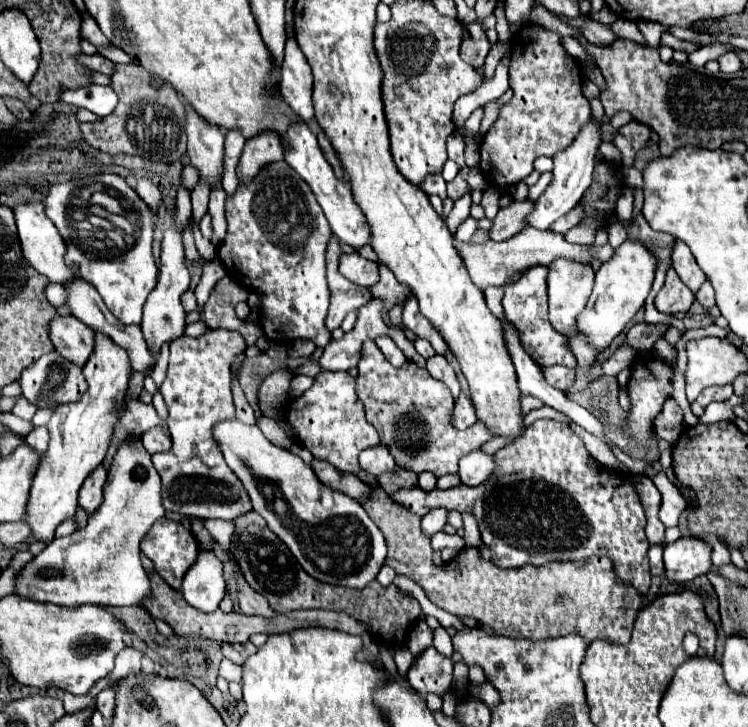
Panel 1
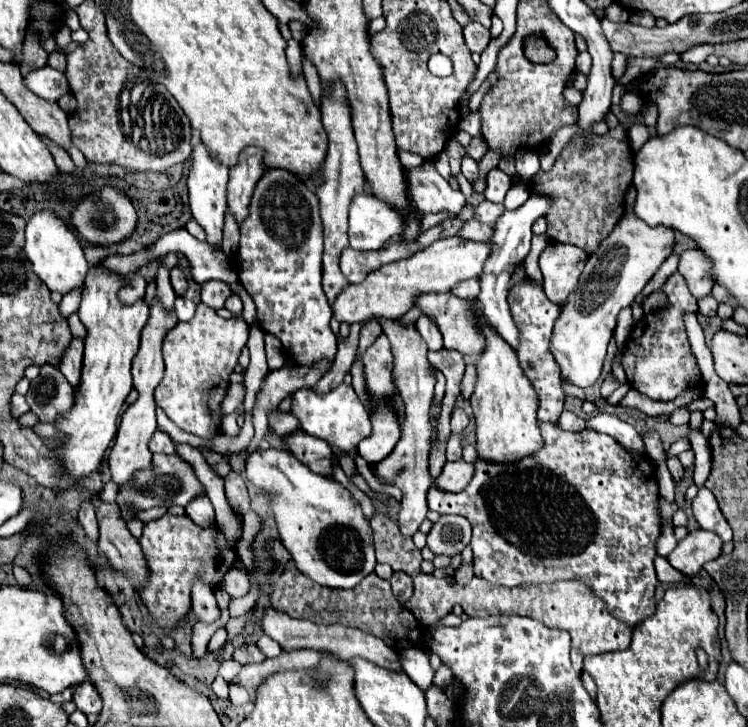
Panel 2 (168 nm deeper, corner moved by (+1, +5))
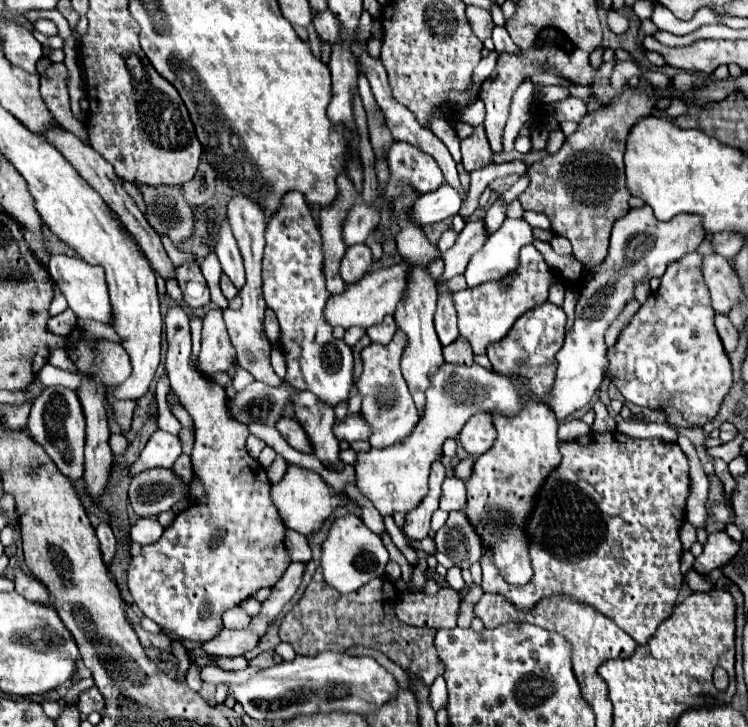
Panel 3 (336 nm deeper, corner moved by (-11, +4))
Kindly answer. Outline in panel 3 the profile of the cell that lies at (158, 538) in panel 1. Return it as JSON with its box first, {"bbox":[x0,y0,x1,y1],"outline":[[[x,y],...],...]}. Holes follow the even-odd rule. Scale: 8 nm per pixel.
{"bbox":[128,306,290,642],"outline":[[[174,306],[168,310],[166,318],[166,372],[172,390],[180,394],[180,402],[194,420],[196,442],[192,450],[192,470],[194,476],[202,482],[206,502],[190,504],[184,512],[180,512],[174,522],[164,530],[162,538],[156,544],[142,546],[142,552],[132,558],[128,566],[128,588],[142,610],[144,616],[152,618],[160,628],[166,628],[180,638],[188,638],[194,642],[212,640],[224,626],[220,626],[220,614],[238,606],[246,598],[254,596],[260,588],[272,588],[284,574],[290,564],[286,554],[284,538],[286,526],[270,500],[270,482],[266,478],[266,470],[262,464],[246,452],[248,426],[230,418],[226,408],[226,392],[220,384],[206,380],[190,368],[190,326],[188,314],[182,306]]]}

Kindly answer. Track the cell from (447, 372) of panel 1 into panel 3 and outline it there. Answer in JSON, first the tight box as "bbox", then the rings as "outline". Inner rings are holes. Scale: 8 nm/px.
{"bbox":[444,336,474,364],"outline":[[[458,336],[456,342],[452,342],[452,344],[448,344],[444,348],[444,360],[446,362],[452,362],[452,364],[472,364],[474,362],[472,358],[474,358],[472,348],[460,336]]]}

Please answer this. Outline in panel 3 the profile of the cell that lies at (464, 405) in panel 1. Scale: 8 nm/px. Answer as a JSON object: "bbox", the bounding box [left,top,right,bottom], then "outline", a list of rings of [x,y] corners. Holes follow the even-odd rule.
{"bbox":[460,414,496,456],"outline":[[[490,414],[472,416],[460,432],[460,442],[470,456],[484,454],[496,440],[496,428]]]}

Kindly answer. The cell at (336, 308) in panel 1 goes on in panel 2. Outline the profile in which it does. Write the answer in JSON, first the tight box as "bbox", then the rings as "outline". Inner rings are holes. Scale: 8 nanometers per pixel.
{"bbox":[316,83,366,305],"outline":[[[338,83],[332,93],[328,93],[328,97],[322,95],[322,123],[324,129],[328,133],[328,153],[324,159],[324,185],[320,185],[320,189],[316,189],[316,195],[320,199],[320,215],[322,215],[322,225],[324,225],[324,257],[322,257],[322,287],[324,293],[328,297],[328,303],[332,305],[336,301],[336,297],[344,291],[344,287],[348,285],[348,279],[342,275],[338,261],[340,261],[340,253],[344,247],[348,247],[348,205],[352,201],[354,195],[362,193],[366,189],[366,181],[364,181],[364,173],[358,161],[358,147],[356,147],[356,139],[352,133],[352,125],[350,125],[350,109],[346,103],[346,95],[342,85]]]}

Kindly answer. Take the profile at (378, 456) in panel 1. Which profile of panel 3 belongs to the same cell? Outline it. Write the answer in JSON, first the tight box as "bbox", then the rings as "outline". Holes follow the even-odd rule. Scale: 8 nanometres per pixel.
{"bbox":[356,330,418,448],"outline":[[[398,330],[390,344],[386,346],[370,344],[360,352],[364,368],[362,368],[360,378],[356,380],[356,388],[362,394],[360,414],[364,414],[364,420],[372,426],[372,434],[368,438],[372,448],[386,448],[386,446],[396,444],[398,440],[406,438],[418,422],[418,410],[414,406],[414,400],[400,372],[400,356],[404,352],[406,340],[408,338],[404,338],[404,334],[400,334]]]}

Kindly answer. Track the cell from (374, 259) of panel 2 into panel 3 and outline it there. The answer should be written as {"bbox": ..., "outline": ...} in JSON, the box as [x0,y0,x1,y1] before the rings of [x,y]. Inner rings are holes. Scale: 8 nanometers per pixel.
{"bbox":[340,244,372,284],"outline":[[[364,244],[350,246],[340,262],[340,276],[348,284],[358,282],[368,272],[370,264],[372,264],[372,254],[370,254],[368,246],[364,246]]]}

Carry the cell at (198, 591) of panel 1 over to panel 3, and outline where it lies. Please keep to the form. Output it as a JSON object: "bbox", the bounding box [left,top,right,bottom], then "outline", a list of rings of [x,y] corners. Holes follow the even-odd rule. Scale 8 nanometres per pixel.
{"bbox":[222,606,252,630],"outline":[[[240,606],[226,610],[222,620],[224,620],[224,628],[238,628],[238,630],[242,630],[244,626],[248,626],[248,622],[252,622],[252,618]]]}

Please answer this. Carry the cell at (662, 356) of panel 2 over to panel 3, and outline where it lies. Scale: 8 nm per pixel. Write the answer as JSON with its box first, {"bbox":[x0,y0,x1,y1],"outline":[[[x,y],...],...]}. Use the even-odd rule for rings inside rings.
{"bbox":[604,252,732,430],"outline":[[[692,252],[668,264],[668,270],[660,278],[660,288],[640,306],[640,316],[636,312],[630,324],[620,332],[616,346],[608,348],[608,370],[604,374],[620,390],[626,402],[640,408],[660,410],[676,430],[694,426],[702,428],[710,422],[718,414],[720,404],[732,386],[732,366],[714,325],[716,312],[710,306],[708,286],[704,286],[702,260],[702,254]]]}

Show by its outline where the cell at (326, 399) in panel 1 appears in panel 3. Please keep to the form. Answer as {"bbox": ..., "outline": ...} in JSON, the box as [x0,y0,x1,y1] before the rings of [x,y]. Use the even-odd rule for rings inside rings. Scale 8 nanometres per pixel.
{"bbox":[334,416,370,440],"outline":[[[346,416],[344,422],[334,424],[334,434],[338,440],[368,440],[370,426],[362,420],[362,416]]]}

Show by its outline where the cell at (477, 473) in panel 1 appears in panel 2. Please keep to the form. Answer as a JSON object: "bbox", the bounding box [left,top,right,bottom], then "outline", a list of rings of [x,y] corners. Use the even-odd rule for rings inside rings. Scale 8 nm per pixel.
{"bbox":[434,459,474,491],"outline":[[[464,459],[454,461],[454,463],[446,463],[440,477],[434,481],[434,485],[442,491],[462,491],[468,481],[472,481],[472,473],[474,473],[474,465],[466,463]]]}

